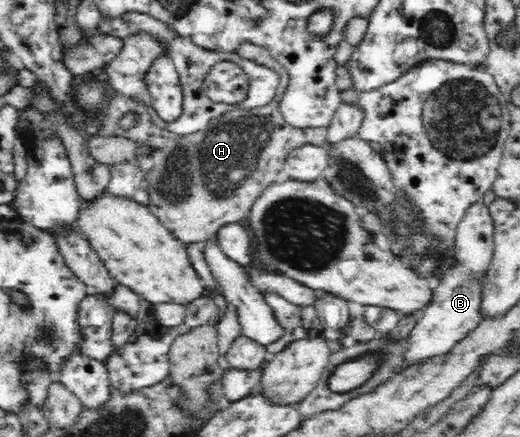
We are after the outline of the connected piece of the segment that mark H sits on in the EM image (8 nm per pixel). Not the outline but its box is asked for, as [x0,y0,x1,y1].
[99,42,328,244]

